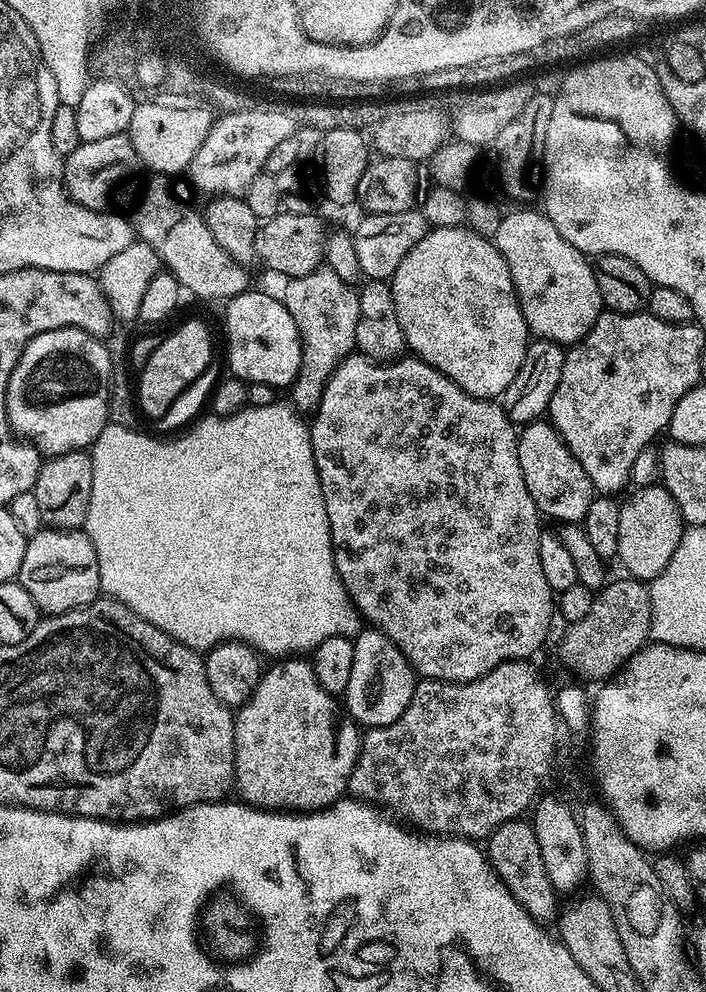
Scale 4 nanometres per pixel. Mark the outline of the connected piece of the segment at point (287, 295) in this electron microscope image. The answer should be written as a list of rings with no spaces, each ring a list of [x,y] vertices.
[[[321,266],[305,276],[293,276],[285,284],[288,285],[284,288],[282,299],[286,310],[290,310],[290,318],[294,318],[294,326],[298,326],[302,346],[302,366],[290,389],[290,403],[297,412],[312,414],[320,405],[326,382],[356,348],[360,298],[353,285],[327,266]]]

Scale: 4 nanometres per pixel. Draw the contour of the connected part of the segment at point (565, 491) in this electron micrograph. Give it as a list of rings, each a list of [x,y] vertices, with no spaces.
[[[547,419],[535,420],[519,429],[518,462],[522,466],[522,478],[526,478],[526,490],[534,498],[536,508],[545,517],[548,516],[560,524],[580,524],[590,510],[594,498],[594,489],[590,474],[582,470],[582,462],[570,454],[570,450],[560,439],[558,430]]]

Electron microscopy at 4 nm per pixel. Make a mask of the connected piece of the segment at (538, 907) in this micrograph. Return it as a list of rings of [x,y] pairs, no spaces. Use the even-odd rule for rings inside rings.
[[[517,818],[500,824],[487,839],[486,855],[500,880],[510,890],[511,896],[537,923],[550,924],[550,921],[553,923],[557,919],[558,894],[546,874],[545,858],[529,821]]]

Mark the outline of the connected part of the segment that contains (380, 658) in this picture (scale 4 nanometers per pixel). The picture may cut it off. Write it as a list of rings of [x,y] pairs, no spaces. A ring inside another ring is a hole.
[[[365,627],[352,640],[353,665],[350,667],[349,684],[342,693],[342,704],[347,715],[361,729],[390,726],[410,706],[416,692],[418,677],[410,662],[377,628]]]

